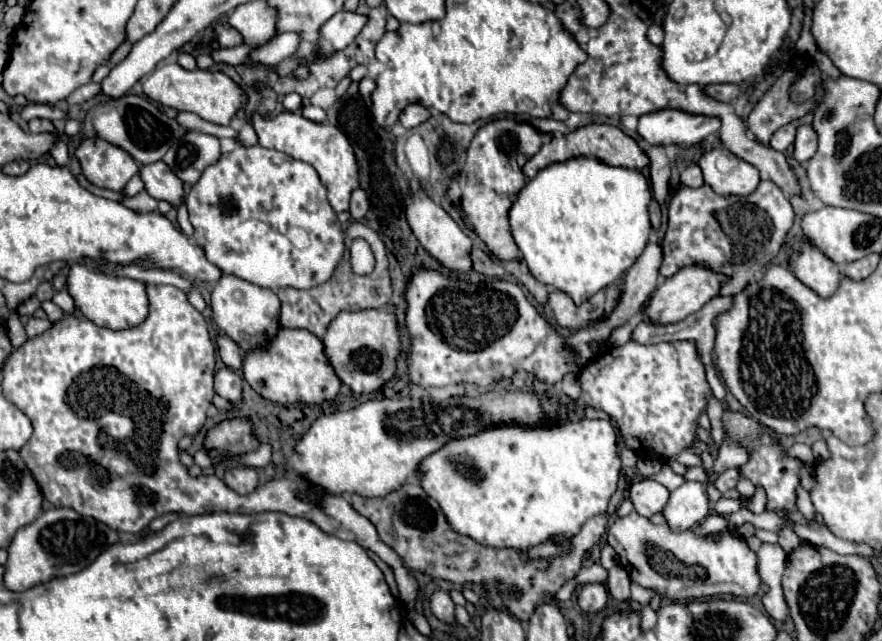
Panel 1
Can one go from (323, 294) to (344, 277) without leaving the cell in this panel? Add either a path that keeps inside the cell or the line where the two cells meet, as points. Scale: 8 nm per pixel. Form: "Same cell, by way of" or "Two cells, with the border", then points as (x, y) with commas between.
Same cell, by way of (332, 283)

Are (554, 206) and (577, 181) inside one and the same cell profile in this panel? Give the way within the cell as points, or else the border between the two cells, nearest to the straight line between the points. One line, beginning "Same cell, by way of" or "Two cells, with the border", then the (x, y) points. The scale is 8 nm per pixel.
Same cell, by way of (560, 189)

